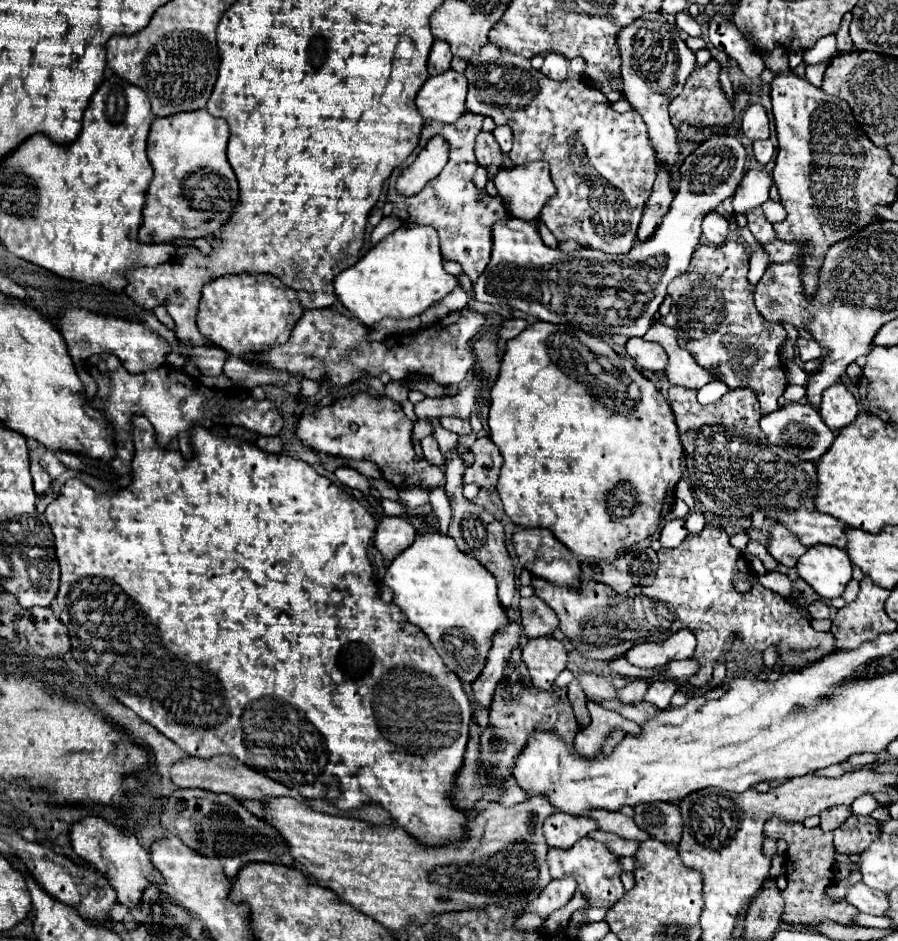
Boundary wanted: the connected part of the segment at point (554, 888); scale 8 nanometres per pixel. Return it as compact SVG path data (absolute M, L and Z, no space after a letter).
M570 877L554 879L542 893L536 897L526 911L536 911L540 915L550 915L552 911L566 905L576 891L576 883Z

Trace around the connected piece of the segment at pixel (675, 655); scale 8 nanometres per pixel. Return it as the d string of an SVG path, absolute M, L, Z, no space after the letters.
M680 629L660 643L644 641L644 643L634 645L626 653L626 659L632 665L650 669L650 667L662 667L674 659L692 659L694 649L696 649L696 641L692 637L692 631Z

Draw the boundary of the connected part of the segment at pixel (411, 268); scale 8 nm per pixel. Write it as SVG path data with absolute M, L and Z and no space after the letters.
M402 225L394 233L386 235L380 243L376 243L356 265L344 269L336 277L336 295L344 303L344 307L358 317L364 325L372 327L376 321L384 317L392 319L410 319L414 315L420 315L428 307L432 307L436 301L446 297L456 287L456 277L448 275L442 267L442 253L438 243L438 233L432 227L420 227L420 225Z

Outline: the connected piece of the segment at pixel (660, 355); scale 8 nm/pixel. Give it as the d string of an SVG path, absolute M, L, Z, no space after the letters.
M642 337L628 339L626 353L636 361L638 367L650 369L650 371L664 371L668 361L664 349L660 349L658 343L648 343Z

